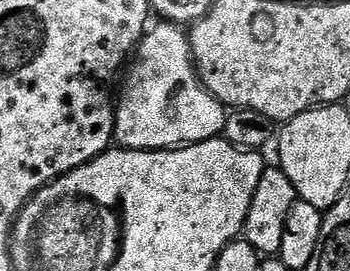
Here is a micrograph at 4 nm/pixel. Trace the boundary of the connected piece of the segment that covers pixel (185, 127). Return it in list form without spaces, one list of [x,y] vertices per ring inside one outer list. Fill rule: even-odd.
[[[164,20],[156,24],[158,26],[154,25],[137,47],[128,67],[129,79],[125,87],[123,82],[115,102],[117,119],[113,137],[116,145],[126,150],[171,150],[190,146],[218,137],[225,128],[226,107],[202,86],[186,31]]]

